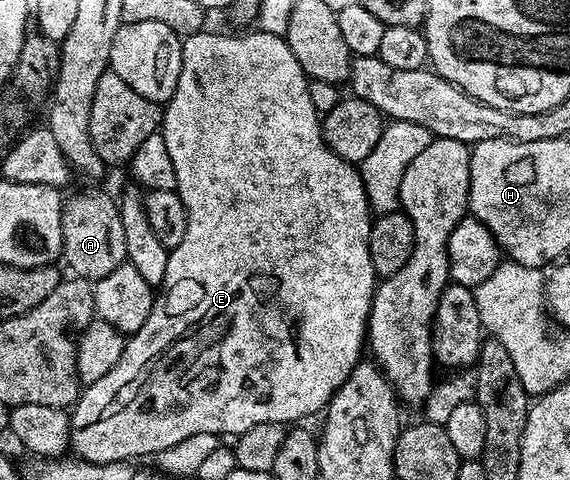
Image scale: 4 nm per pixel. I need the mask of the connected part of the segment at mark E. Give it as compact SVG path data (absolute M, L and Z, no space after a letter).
M203 30L182 40L182 69L180 70L180 78L176 82L174 97L166 101L164 105L160 125L162 137L168 146L168 154L172 157L172 166L176 166L176 182L178 183L176 191L178 197L182 199L184 210L188 214L188 226L183 231L180 246L170 249L168 270L164 274L164 282L160 285L161 291L154 297L152 314L148 314L148 322L144 322L144 326L140 326L140 330L136 330L127 339L120 362L116 362L116 366L112 366L112 370L108 370L108 374L104 374L104 378L100 378L100 382L92 382L81 389L78 403L74 405L69 413L69 447L72 449L72 452L74 448L75 453L73 452L73 455L77 459L85 460L88 464L108 464L117 460L133 461L135 459L134 456L150 456L150 458L154 458L157 457L159 452L168 450L168 446L176 446L176 442L184 442L184 438L192 438L192 434L212 434L219 438L225 438L225 436L237 438L244 430L248 430L260 422L276 422L277 424L289 425L291 422L305 421L302 420L305 416L310 416L313 412L321 413L325 409L326 405L334 397L334 391L346 381L348 374L363 359L362 348L364 352L364 345L368 340L370 303L374 301L376 277L374 267L372 266L372 254L368 254L368 238L370 237L372 213L370 211L370 203L366 197L366 191L364 190L361 171L355 165L348 163L344 158L337 156L324 142L320 113L316 110L316 106L312 106L310 80L304 69L300 66L300 62L296 62L296 54L292 54L285 35L276 32L253 30L254 32L242 32L239 36L225 36L222 32L210 31Z

